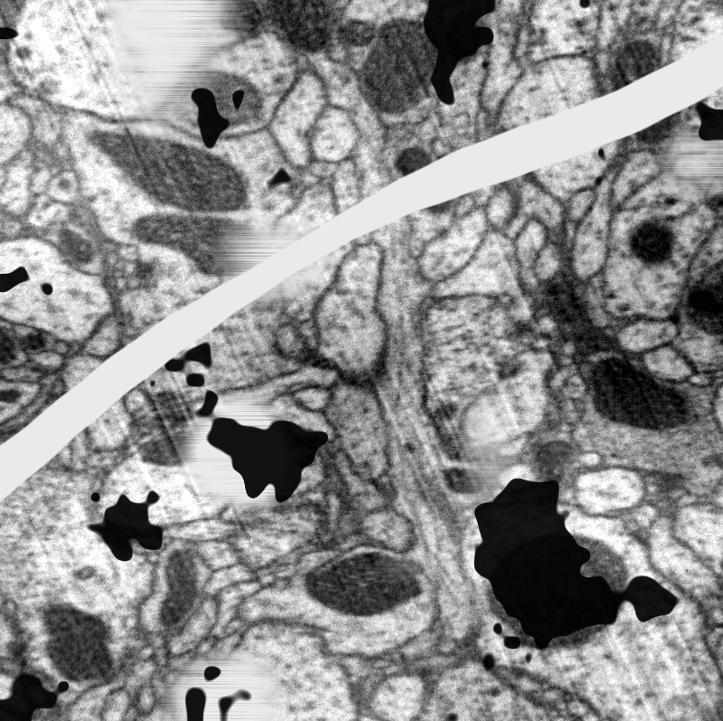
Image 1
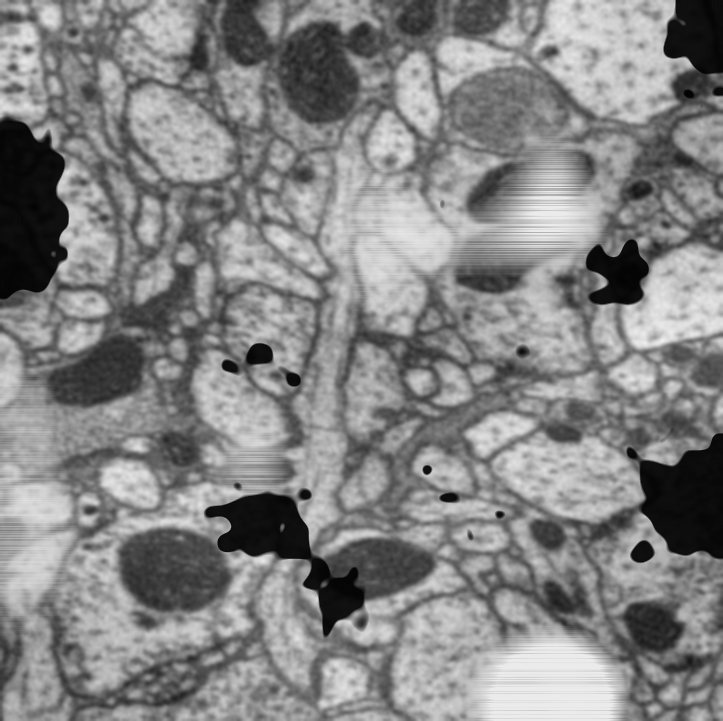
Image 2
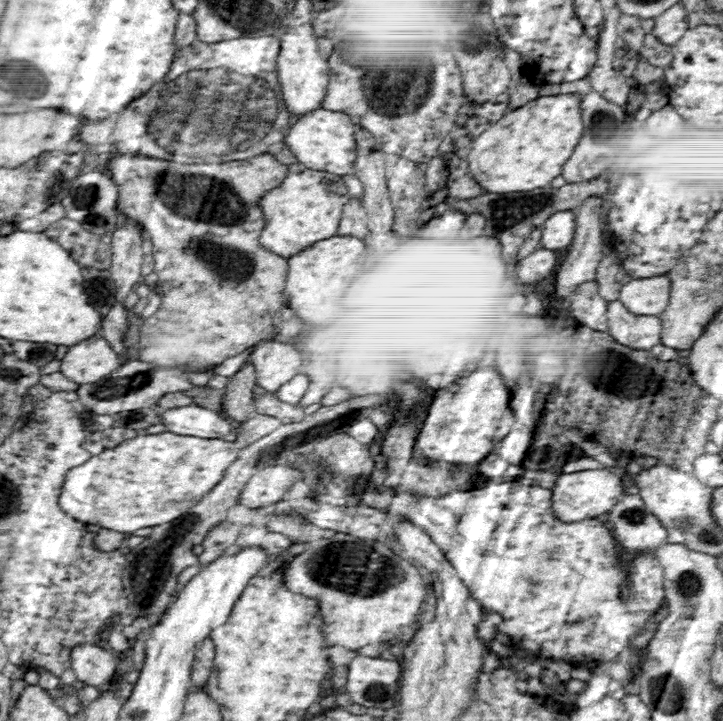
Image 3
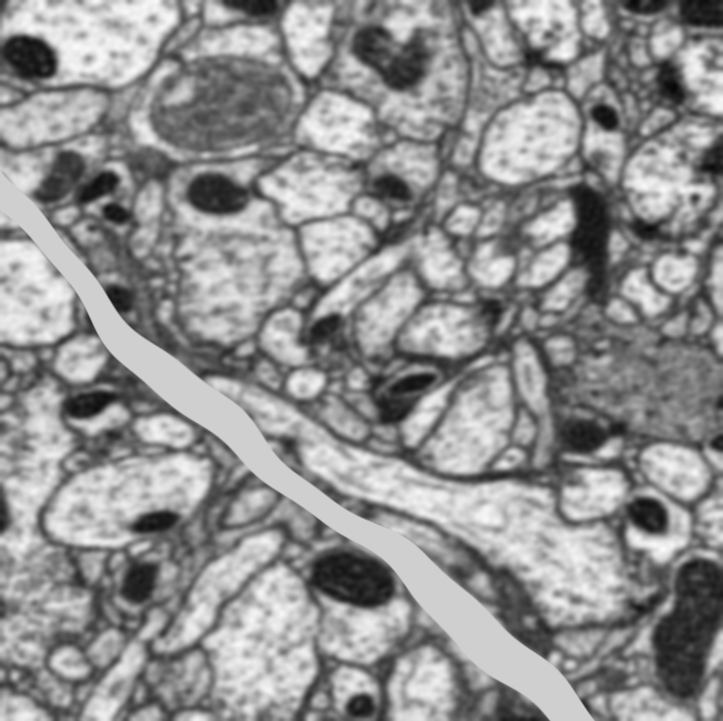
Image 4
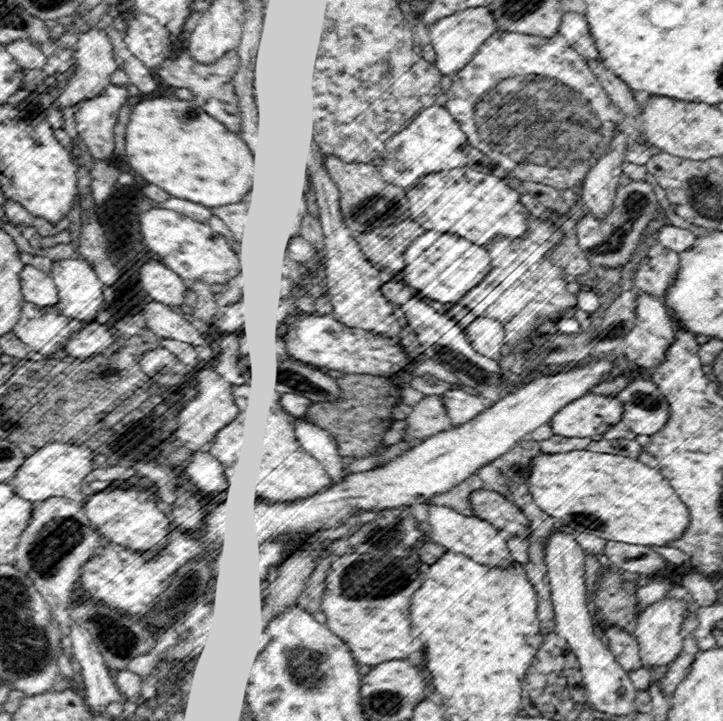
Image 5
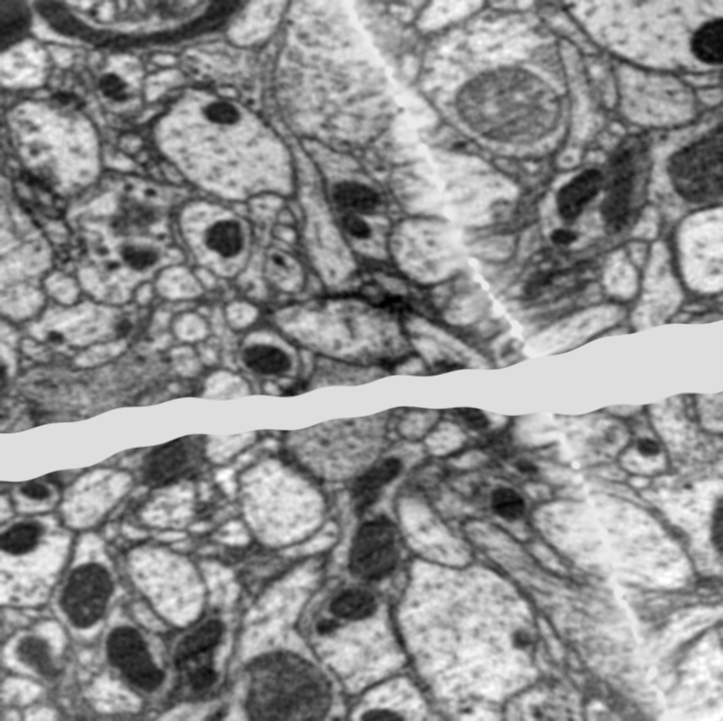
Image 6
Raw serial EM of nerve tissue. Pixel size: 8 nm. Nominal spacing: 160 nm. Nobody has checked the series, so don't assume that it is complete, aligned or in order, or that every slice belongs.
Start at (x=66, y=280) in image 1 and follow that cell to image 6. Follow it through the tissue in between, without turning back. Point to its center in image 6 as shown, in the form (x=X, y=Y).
(x=716, y=246)

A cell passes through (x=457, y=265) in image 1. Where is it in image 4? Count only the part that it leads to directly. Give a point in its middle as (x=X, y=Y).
(x=431, y=253)

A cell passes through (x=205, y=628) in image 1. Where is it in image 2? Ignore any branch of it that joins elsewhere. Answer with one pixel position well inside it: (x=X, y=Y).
(x=516, y=573)

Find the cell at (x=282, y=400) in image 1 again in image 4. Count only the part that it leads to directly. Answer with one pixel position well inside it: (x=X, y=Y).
(x=280, y=337)

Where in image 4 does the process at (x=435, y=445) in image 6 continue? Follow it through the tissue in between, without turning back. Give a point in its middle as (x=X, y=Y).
(x=302, y=385)

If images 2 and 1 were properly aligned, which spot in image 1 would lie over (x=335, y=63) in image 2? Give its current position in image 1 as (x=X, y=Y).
(x=381, y=53)

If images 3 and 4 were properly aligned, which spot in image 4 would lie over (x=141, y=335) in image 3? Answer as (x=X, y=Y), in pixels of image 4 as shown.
(x=153, y=323)

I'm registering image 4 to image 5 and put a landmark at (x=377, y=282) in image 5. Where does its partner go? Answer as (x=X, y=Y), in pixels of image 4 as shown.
(x=385, y=260)

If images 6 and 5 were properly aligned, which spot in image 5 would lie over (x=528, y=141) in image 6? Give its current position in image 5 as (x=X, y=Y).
(x=557, y=162)

